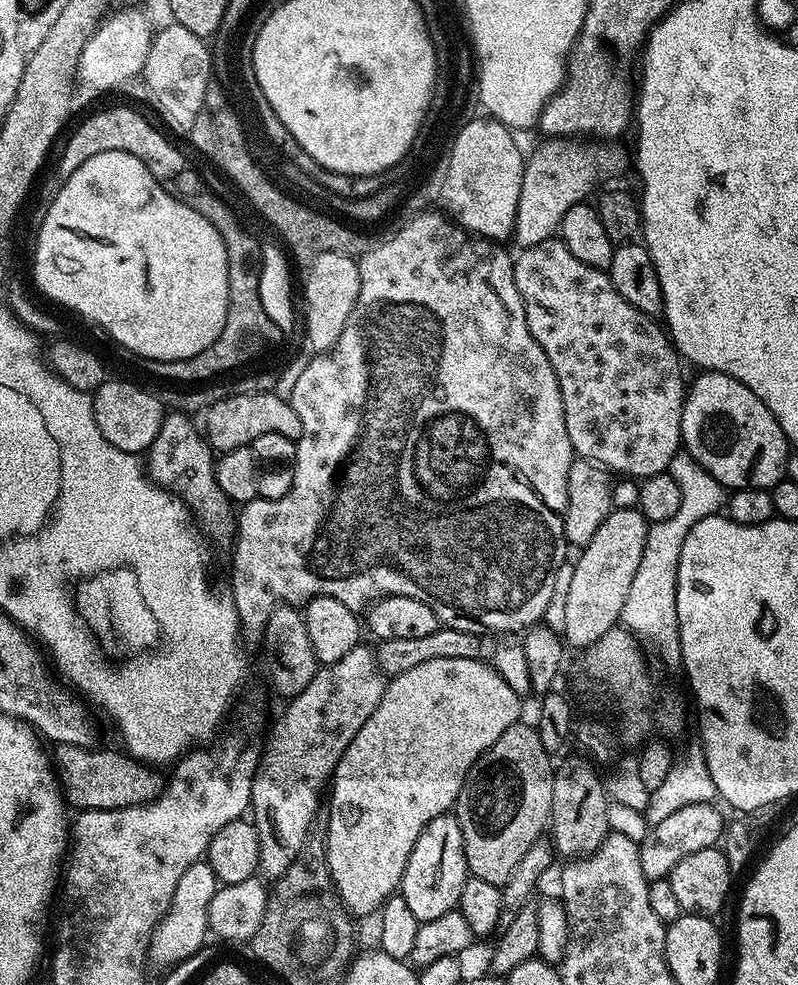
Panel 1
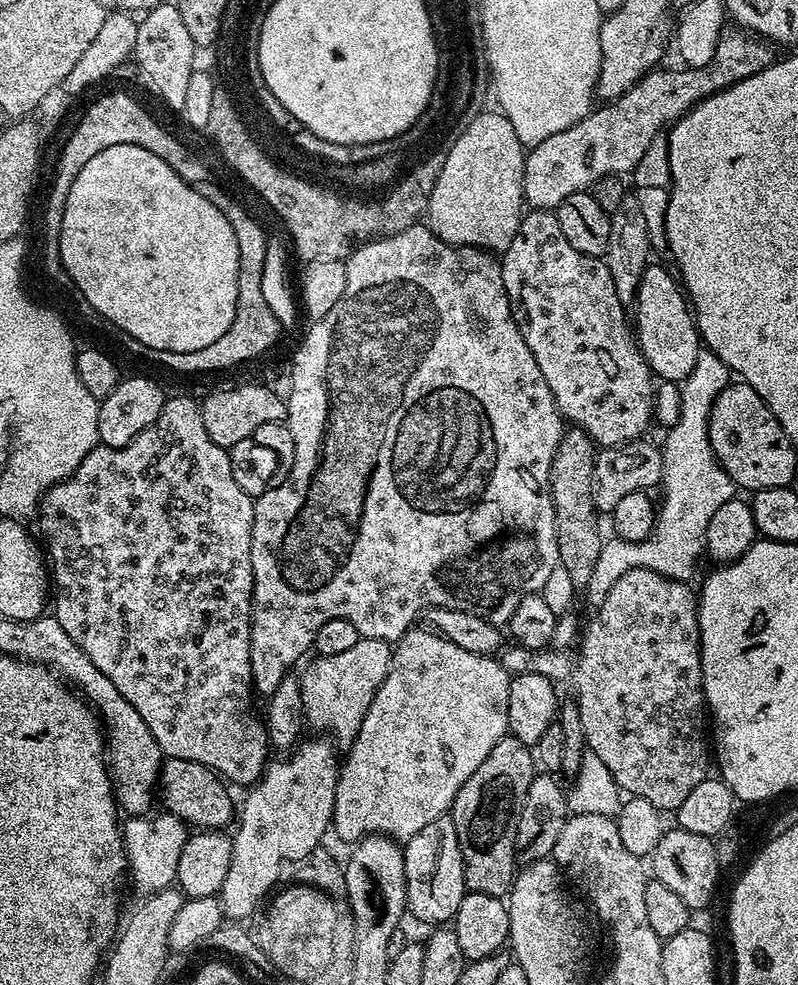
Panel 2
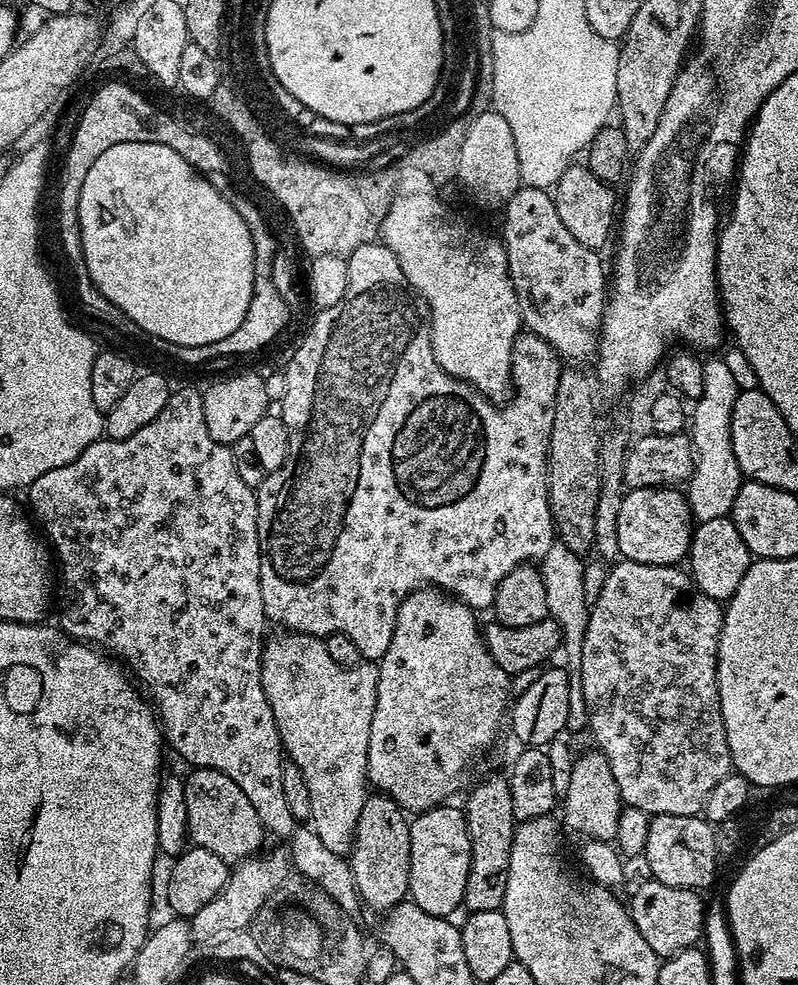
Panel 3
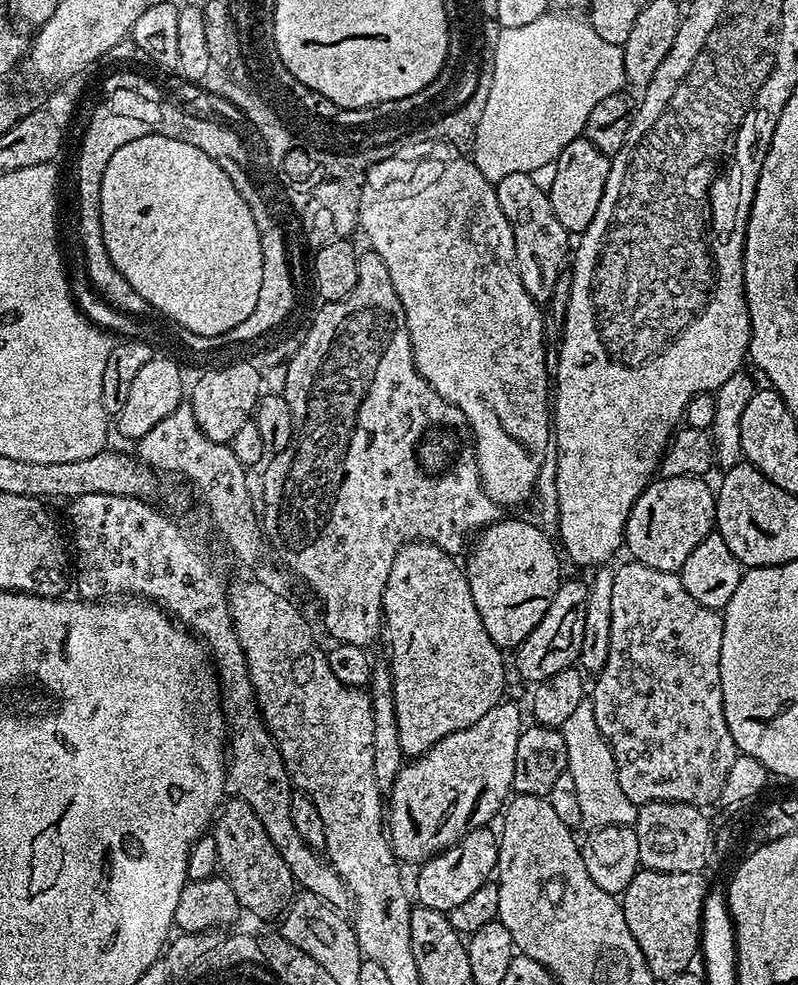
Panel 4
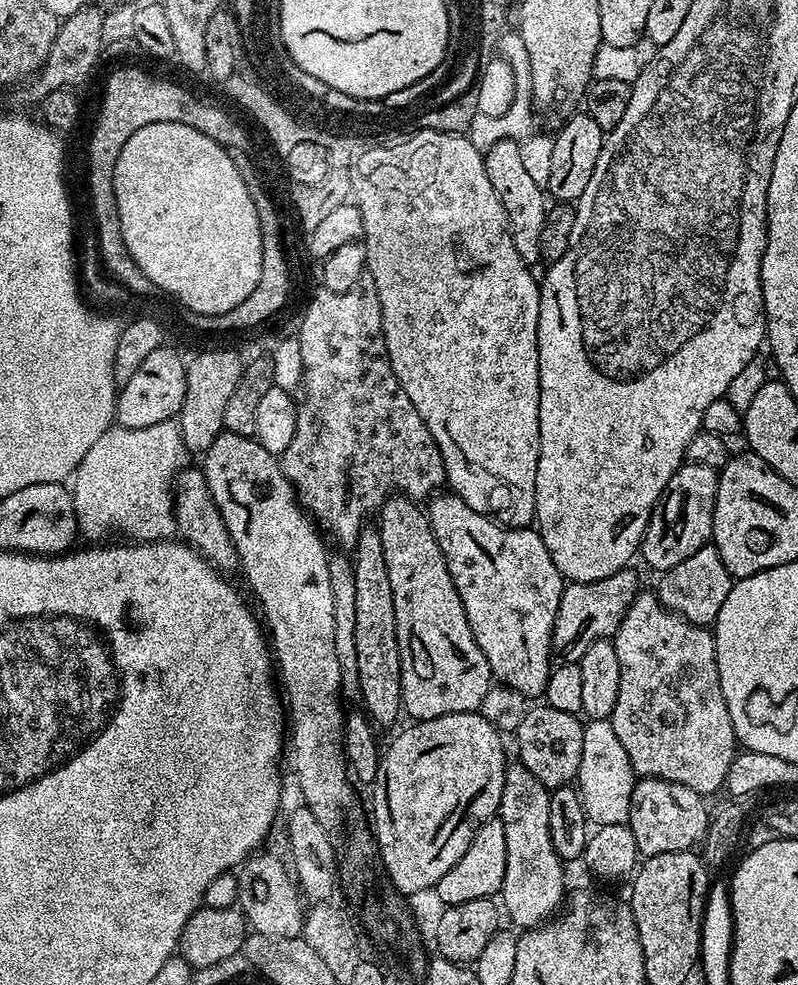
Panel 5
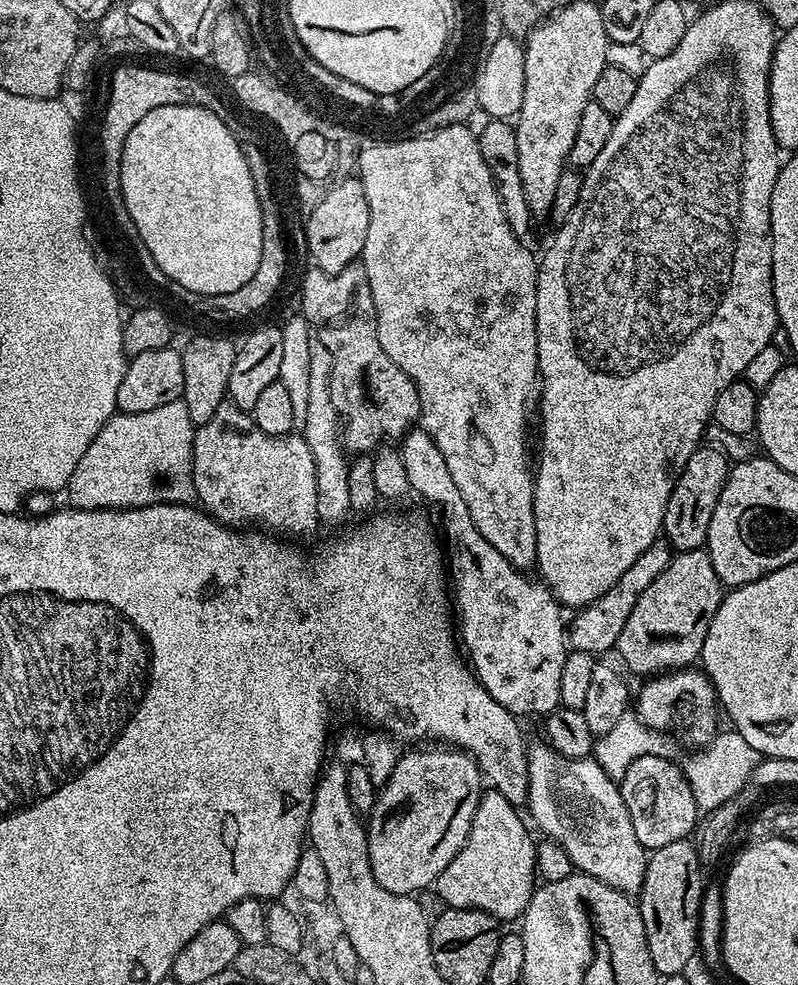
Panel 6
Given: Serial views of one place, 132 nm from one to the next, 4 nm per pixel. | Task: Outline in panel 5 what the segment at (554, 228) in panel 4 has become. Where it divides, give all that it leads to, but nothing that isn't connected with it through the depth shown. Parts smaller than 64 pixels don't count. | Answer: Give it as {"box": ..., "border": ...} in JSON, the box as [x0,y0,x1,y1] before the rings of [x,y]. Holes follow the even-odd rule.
{"box":[484,138,549,266],"border":[[[516,138],[500,140],[484,152],[486,178],[490,178],[490,186],[494,186],[494,194],[498,194],[498,202],[502,202],[502,210],[506,210],[508,219],[508,233],[514,242],[514,250],[532,266],[541,259],[539,252],[539,238],[541,237],[543,222],[547,216],[549,205],[546,201],[546,192],[536,181],[534,173],[528,169],[524,161],[524,152],[520,149],[521,141]]]}

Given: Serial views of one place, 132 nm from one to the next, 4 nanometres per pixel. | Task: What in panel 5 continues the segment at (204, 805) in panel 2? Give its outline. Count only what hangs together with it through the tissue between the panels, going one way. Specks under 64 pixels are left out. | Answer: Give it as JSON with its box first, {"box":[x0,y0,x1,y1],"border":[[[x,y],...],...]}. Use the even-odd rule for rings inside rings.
{"box":[235,850,305,938],"border":[[[265,850],[257,851],[240,865],[235,873],[238,882],[236,899],[238,907],[244,913],[249,929],[258,934],[266,934],[266,938],[294,938],[304,930],[305,905],[302,893],[289,871],[276,856]],[[285,868],[285,869],[284,869]],[[301,904],[301,905],[300,905]]]}

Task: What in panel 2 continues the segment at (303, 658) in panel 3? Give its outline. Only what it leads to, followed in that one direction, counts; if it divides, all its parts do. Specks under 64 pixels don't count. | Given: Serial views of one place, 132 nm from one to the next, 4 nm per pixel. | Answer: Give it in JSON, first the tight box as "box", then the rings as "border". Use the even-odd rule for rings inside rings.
{"box":[298,638,393,746],"border":[[[362,638],[342,654],[317,655],[316,660],[309,659],[303,665],[304,673],[298,676],[305,721],[311,727],[313,724],[321,728],[324,731],[321,733],[327,734],[337,745],[350,746],[356,740],[362,718],[366,718],[366,710],[370,710],[378,686],[382,686],[390,670],[393,651],[389,641]]]}

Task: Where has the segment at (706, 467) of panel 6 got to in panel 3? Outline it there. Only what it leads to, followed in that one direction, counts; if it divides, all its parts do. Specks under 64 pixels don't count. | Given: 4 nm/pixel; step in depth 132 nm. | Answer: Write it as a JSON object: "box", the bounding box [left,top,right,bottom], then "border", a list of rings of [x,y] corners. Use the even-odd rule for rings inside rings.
{"box":[617,487,693,566],"border":[[[675,487],[625,491],[617,522],[618,550],[623,559],[642,562],[646,566],[679,565],[688,555],[693,531],[692,508],[683,491]]]}

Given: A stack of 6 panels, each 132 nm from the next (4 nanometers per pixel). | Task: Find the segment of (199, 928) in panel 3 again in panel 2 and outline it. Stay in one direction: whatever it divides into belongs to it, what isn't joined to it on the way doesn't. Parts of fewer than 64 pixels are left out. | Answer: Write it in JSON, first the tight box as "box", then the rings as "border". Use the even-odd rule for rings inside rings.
{"box":[218,739,337,922],"border":[[[301,739],[283,758],[276,758],[280,760],[273,759],[265,767],[259,780],[247,789],[248,797],[244,800],[244,809],[241,812],[239,809],[236,832],[232,836],[230,870],[226,870],[226,882],[222,882],[218,893],[221,909],[229,921],[244,922],[248,915],[249,919],[275,889],[276,883],[284,875],[284,867],[290,862],[306,858],[315,848],[321,847],[323,840],[320,839],[323,838],[324,831],[329,831],[336,797],[337,749],[331,739],[308,739]]]}

